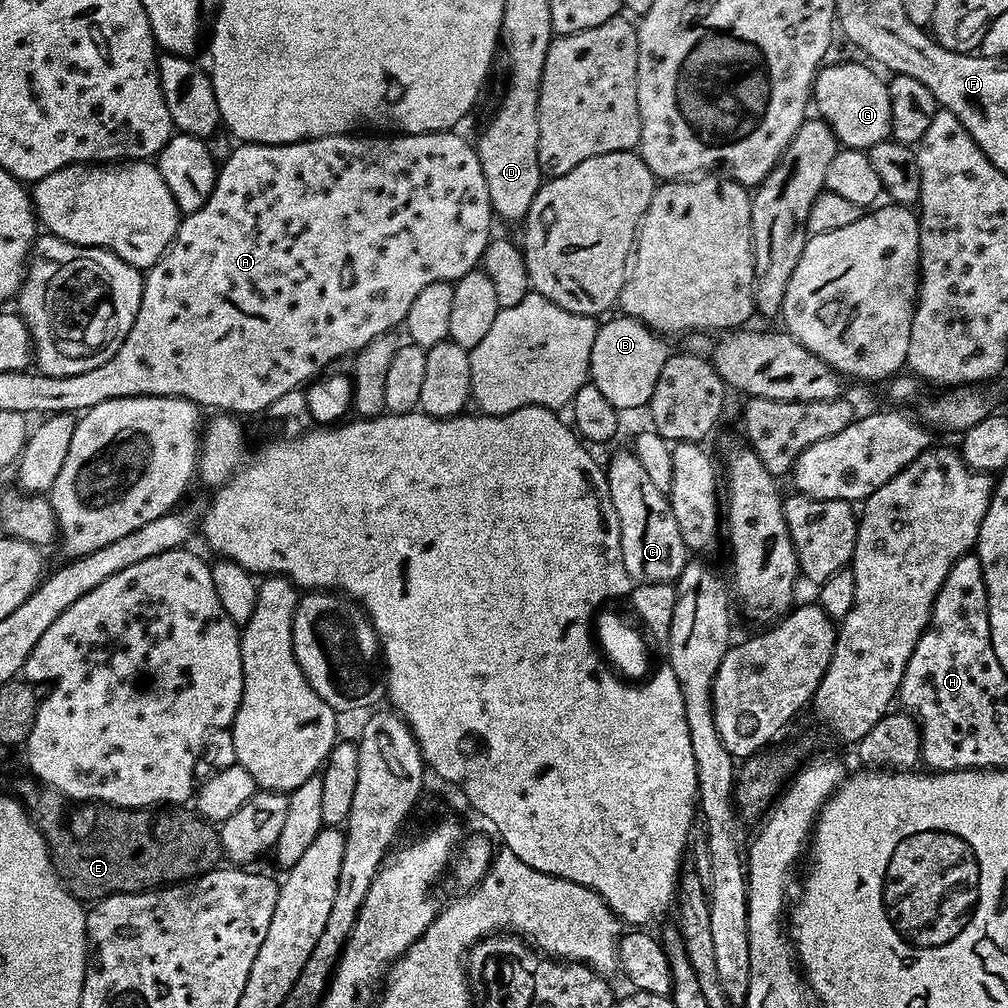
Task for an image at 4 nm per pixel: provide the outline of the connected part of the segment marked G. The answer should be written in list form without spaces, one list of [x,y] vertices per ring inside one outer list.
[[[832,64],[816,73],[814,108],[836,131],[836,139],[844,148],[867,150],[892,135],[890,94],[888,85],[879,80],[864,64]]]

